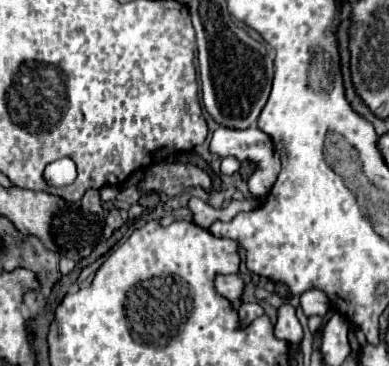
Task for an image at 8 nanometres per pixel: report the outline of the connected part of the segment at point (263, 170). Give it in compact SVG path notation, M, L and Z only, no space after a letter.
M219 126L213 134L209 148L221 158L231 154L237 156L239 160L251 160L257 164L249 180L249 192L253 196L267 194L281 170L279 154L275 152L271 138L257 126L249 126L247 130L231 130Z

